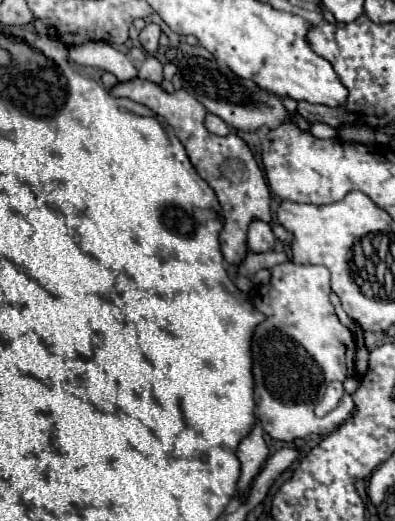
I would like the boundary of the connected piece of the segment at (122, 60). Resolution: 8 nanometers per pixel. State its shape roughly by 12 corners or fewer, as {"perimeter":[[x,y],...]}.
{"perimeter":[[86,42],[68,60],[112,72],[118,82],[138,76],[130,58],[106,42]]}

